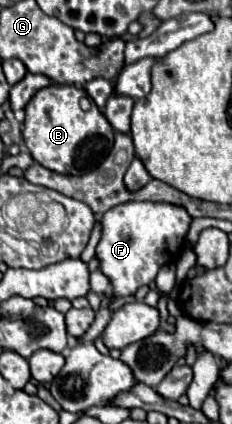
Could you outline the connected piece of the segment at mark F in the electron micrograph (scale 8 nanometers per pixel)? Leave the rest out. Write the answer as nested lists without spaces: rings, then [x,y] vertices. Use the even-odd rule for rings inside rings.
[[[124,202],[102,214],[102,236],[96,244],[96,258],[102,274],[112,282],[112,292],[104,294],[92,326],[80,338],[82,342],[92,342],[102,334],[112,316],[110,304],[114,298],[134,294],[138,286],[150,284],[162,266],[174,264],[180,258],[190,222],[192,218],[184,206],[172,206],[168,202]]]

